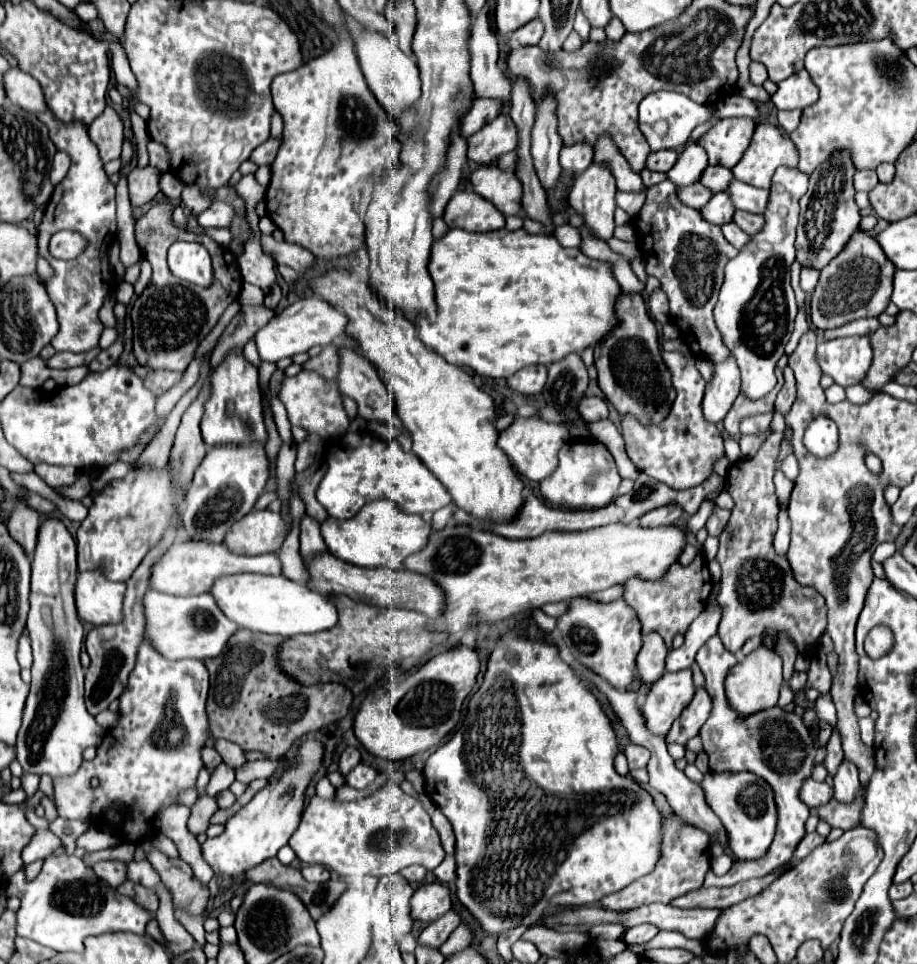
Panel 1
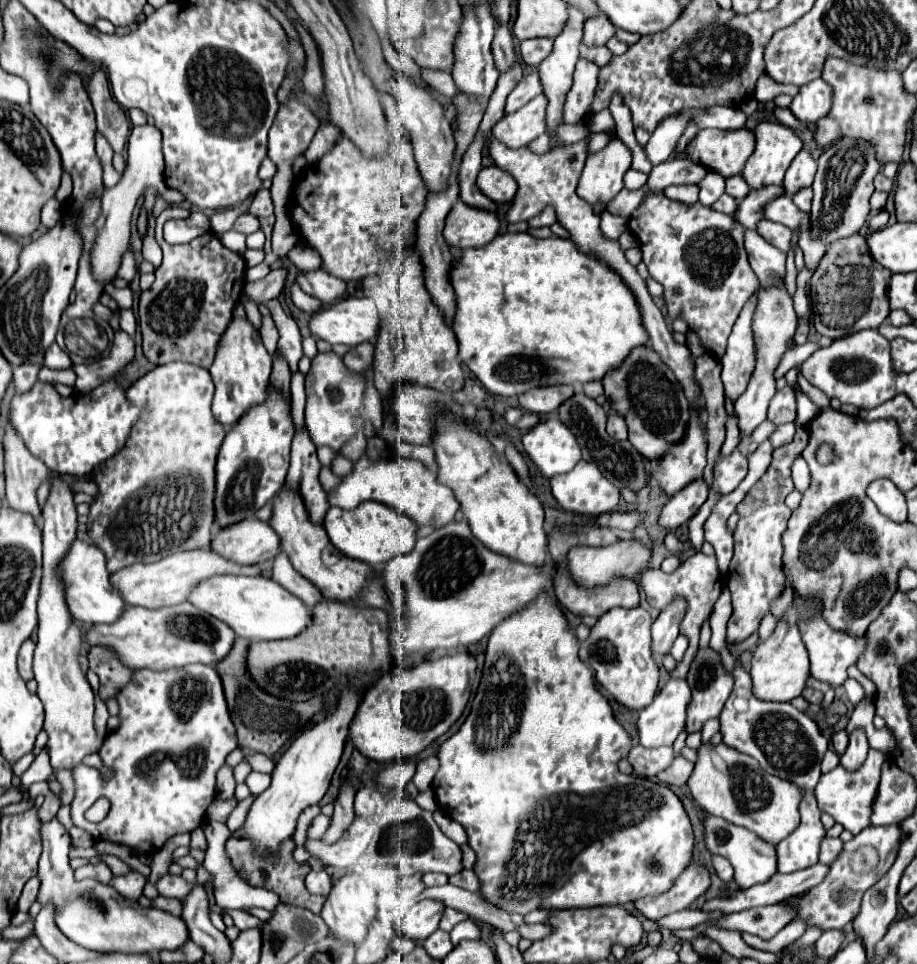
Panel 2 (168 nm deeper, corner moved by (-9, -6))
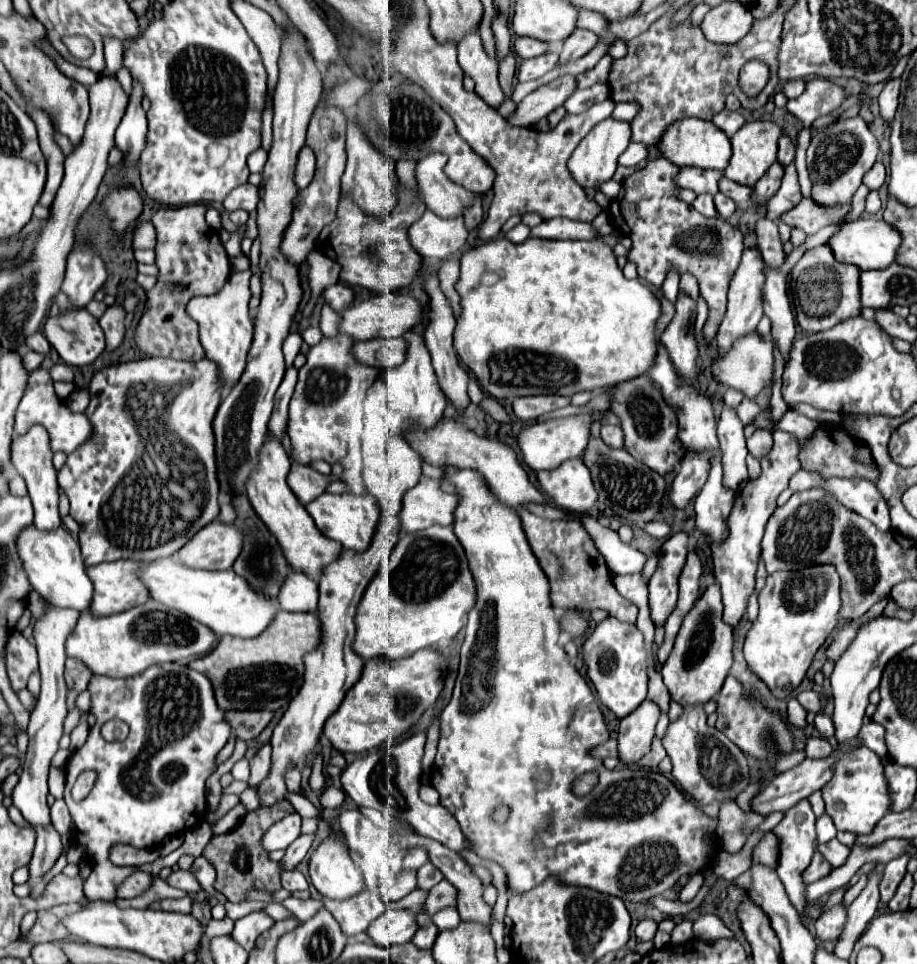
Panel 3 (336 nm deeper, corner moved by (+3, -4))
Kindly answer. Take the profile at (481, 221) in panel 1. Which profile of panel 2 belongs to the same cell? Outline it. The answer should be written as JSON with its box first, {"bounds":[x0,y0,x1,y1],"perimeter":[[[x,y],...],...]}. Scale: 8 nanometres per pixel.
{"bounds":[444,201,500,249],"perimeter":[[[458,201],[446,217],[444,239],[448,247],[472,249],[482,247],[498,235],[500,221],[496,213],[482,211]]]}

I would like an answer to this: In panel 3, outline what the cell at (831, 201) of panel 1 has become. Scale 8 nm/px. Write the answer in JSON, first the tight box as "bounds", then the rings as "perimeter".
{"bounds":[808,117,878,205],"perimeter":[[[860,117],[836,121],[824,129],[814,131],[808,147],[808,173],[812,181],[812,199],[818,205],[848,205],[862,185],[864,173],[874,165],[878,157],[878,141],[872,135],[868,123]]]}

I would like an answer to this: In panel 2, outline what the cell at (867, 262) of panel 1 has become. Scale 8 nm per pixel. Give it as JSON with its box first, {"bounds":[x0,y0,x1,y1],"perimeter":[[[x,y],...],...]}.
{"bounds":[810,235,890,339],"perimeter":[[[860,235],[834,241],[810,279],[812,325],[824,337],[840,339],[862,329],[876,329],[890,313],[886,297],[890,271],[880,267],[868,253],[862,253],[862,249],[866,249],[866,239]]]}

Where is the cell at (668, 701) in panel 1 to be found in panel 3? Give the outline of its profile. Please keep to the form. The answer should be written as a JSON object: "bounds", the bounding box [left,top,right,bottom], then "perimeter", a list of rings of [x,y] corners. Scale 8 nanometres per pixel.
{"bounds":[618,699,660,763],"perimeter":[[[646,699],[638,709],[634,709],[620,721],[618,745],[622,763],[636,763],[650,751],[658,719],[660,719],[658,703]]]}

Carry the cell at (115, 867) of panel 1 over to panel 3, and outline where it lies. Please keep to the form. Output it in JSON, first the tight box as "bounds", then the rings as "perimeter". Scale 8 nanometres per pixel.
{"bounds":[116,871,152,899],"perimeter":[[[136,871],[134,875],[128,875],[128,877],[116,887],[116,897],[118,897],[118,899],[138,897],[144,889],[150,887],[150,881],[152,881],[152,877],[150,877],[148,873]]]}

